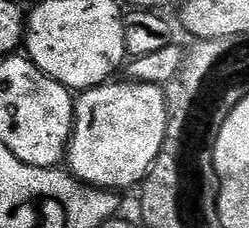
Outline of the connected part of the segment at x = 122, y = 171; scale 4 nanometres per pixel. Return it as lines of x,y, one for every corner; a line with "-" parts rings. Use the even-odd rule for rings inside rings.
111,80
103,85
94,86
90,90
83,90
81,93
77,95
76,105
74,107
74,132
70,136
70,145
68,147
68,170
69,173
73,174
75,178
78,179
79,182
87,185
87,186
95,186
97,190
112,190
115,192
123,192
122,190
130,190
133,188
141,187
142,183
146,180
146,173
152,168
152,164
156,160
156,156
160,151
162,151
163,146
166,145
166,92
165,89
161,85
154,85
152,83
144,83
144,82
135,82
131,80
123,80
124,82
118,83
118,80

